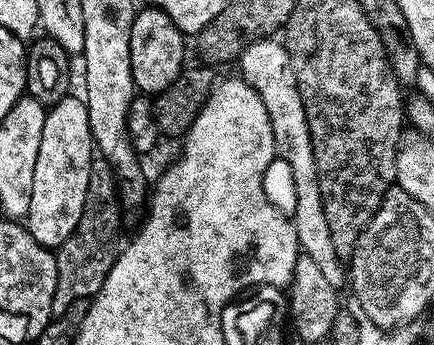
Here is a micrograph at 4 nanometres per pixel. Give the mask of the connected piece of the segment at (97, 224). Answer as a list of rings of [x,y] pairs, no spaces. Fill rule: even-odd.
[[[104,159],[94,160],[88,171],[88,195],[84,195],[84,211],[80,215],[78,230],[56,250],[58,282],[50,308],[51,314],[68,311],[77,297],[98,293],[104,279],[108,279],[108,271],[112,271],[120,252],[117,233],[122,225],[122,213],[118,210],[119,201],[114,169]]]

